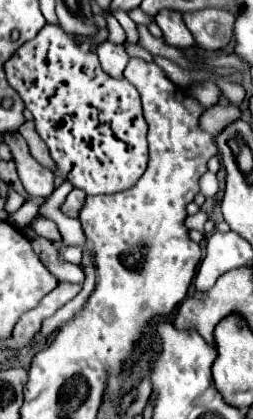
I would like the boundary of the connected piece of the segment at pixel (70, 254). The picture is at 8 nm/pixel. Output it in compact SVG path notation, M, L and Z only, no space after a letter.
M59 243L59 251L61 251L61 257L63 257L67 263L81 265L81 247L65 247L65 245Z

